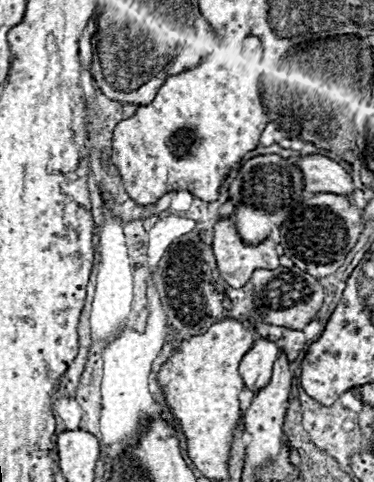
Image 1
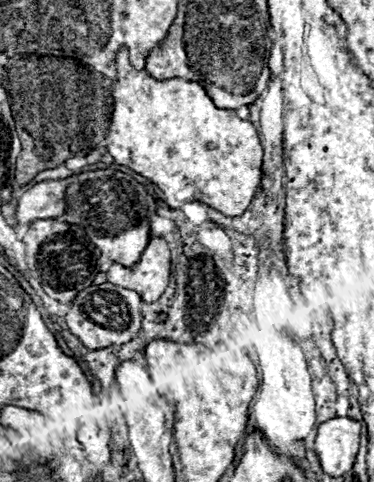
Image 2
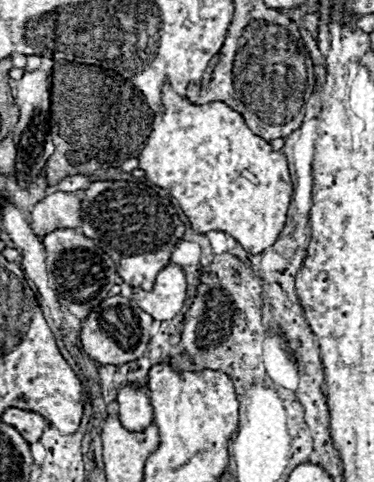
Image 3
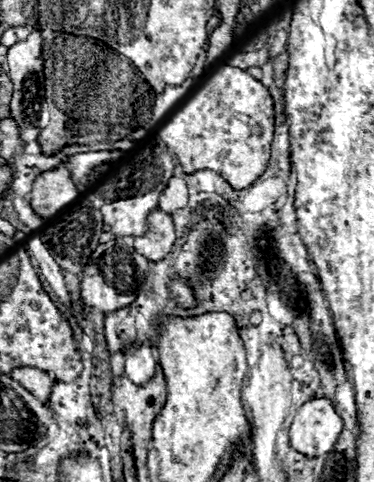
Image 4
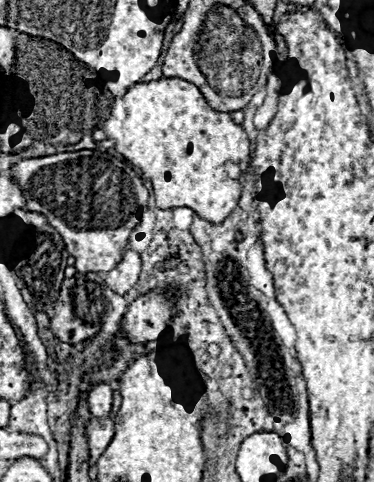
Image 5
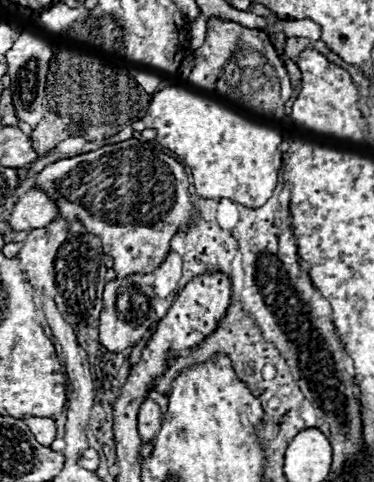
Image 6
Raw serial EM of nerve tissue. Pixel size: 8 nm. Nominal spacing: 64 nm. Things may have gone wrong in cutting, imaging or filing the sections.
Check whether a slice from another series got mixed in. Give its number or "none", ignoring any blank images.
none

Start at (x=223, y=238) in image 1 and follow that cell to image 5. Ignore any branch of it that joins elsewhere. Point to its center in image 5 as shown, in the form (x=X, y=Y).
(x=123, y=278)

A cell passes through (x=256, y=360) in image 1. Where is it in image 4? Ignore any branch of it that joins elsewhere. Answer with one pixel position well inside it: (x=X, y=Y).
(x=140, y=365)

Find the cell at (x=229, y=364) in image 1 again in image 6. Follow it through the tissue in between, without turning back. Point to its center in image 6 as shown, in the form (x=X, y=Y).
(x=205, y=474)

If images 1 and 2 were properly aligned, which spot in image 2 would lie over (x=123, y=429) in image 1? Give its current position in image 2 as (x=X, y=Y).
(x=291, y=423)

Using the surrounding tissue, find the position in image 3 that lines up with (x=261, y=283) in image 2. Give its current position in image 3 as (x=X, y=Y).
(x=271, y=317)

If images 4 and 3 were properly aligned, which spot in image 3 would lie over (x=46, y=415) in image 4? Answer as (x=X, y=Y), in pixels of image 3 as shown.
(x=39, y=459)

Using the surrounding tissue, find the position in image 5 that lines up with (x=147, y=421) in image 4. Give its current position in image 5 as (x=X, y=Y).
(x=97, y=446)

